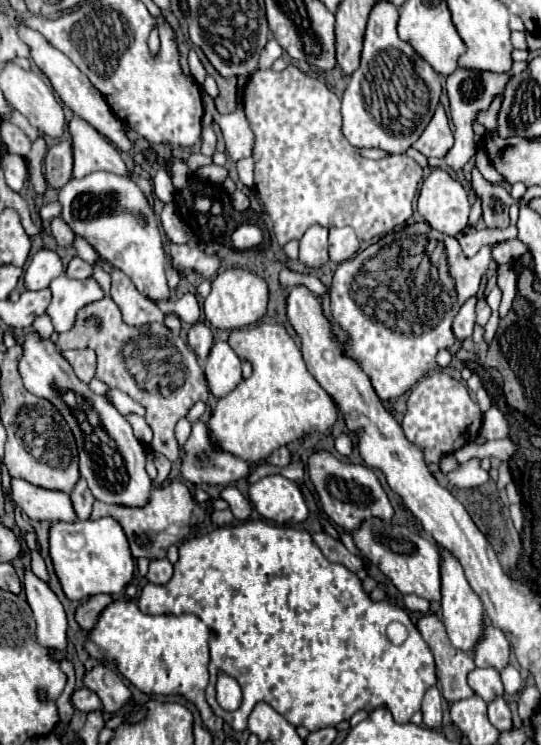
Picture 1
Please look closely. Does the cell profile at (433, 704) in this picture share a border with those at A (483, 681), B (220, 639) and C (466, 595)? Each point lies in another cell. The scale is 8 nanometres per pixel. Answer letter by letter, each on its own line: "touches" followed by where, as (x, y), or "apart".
A: apart
B: touches (424, 695)
C: apart

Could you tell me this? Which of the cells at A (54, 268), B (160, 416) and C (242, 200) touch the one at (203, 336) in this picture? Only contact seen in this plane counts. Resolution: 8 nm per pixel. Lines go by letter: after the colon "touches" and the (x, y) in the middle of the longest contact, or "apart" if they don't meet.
A: apart
B: touches (192, 350)
C: apart

